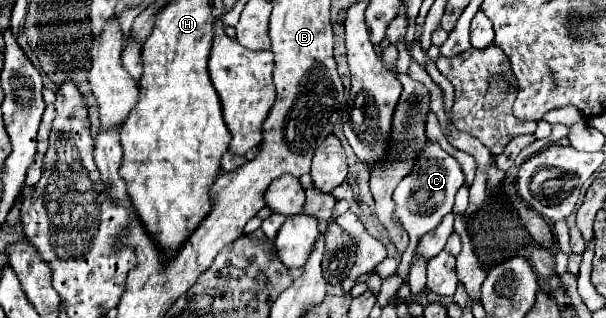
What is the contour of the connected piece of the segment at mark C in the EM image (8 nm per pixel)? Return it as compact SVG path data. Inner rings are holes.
M427 140L423 150L417 154L413 170L399 182L399 186L393 192L393 202L395 202L395 212L393 220L401 224L401 228L409 234L409 248L403 253L402 260L397 268L397 274L409 281L409 262L412 259L415 246L419 244L421 236L431 232L453 208L453 198L457 190L463 186L465 176L461 172L459 162L445 152L437 142Z

